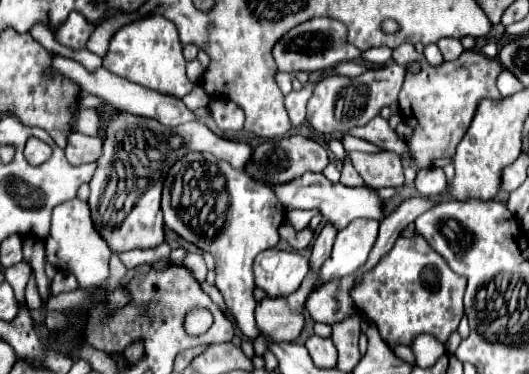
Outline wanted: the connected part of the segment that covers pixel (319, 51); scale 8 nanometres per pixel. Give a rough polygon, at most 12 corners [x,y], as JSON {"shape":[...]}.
{"shape":[[310,19],[276,43],[284,73],[360,61],[342,21]]}

